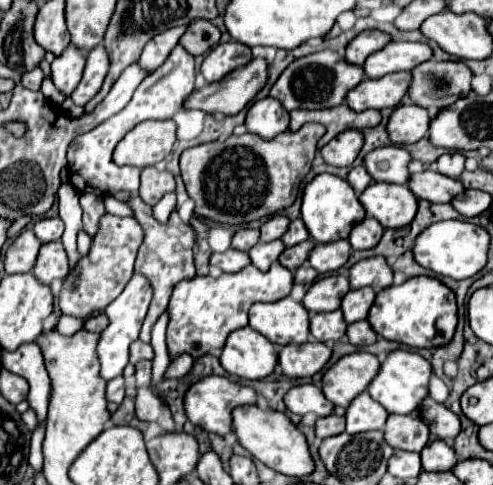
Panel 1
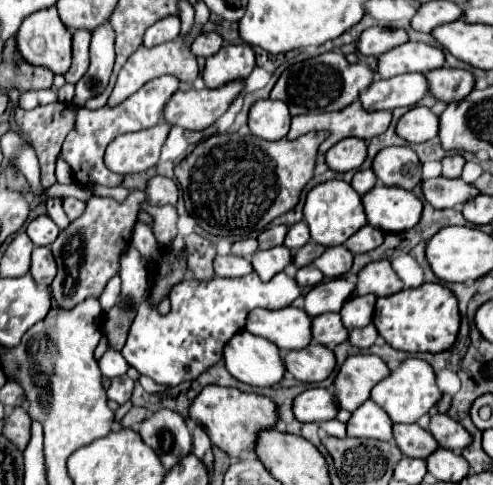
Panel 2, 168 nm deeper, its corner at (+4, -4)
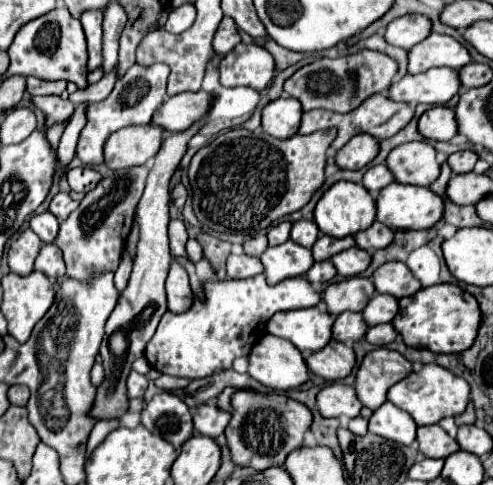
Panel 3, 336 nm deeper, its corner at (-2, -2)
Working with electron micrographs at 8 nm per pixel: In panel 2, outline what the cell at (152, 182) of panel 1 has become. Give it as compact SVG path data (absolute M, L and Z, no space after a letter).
M160 174L148 178L148 184L146 184L144 192L146 192L146 200L152 206L176 204L176 200L178 200L178 186L176 186L176 182L166 178L166 176L160 176Z

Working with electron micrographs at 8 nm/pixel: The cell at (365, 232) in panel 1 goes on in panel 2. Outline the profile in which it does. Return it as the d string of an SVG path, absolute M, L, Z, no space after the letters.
M366 224L362 230L352 234L350 240L346 240L346 246L352 254L364 254L364 252L370 252L376 246L380 246L382 240L384 240L384 232Z

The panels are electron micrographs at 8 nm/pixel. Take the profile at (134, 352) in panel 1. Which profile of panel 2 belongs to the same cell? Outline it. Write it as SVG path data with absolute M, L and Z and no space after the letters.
M278 272L270 282L262 282L258 274L242 278L212 278L208 282L184 280L170 292L170 312L161 315L146 296L134 326L128 332L122 356L140 374L152 378L160 386L178 386L184 380L198 378L212 364L222 360L224 344L240 330L244 330L246 316L252 308L278 310L290 306L300 296L300 288L294 278Z

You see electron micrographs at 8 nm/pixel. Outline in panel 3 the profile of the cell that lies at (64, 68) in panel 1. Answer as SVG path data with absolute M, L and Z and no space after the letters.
M82 12L80 22L84 26L86 32L86 40L88 40L88 70L96 70L102 64L102 18L104 12Z

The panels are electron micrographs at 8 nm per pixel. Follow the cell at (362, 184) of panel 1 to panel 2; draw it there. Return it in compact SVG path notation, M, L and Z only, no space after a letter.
M358 170L358 172L354 174L354 178L352 178L350 184L352 184L352 188L362 196L362 194L366 194L368 190L374 188L376 176L374 176L372 170Z

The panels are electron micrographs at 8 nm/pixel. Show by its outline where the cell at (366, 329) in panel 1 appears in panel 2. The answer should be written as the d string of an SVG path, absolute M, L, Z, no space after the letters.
M368 324L364 328L354 328L354 330L350 330L350 336L348 336L350 344L356 348L362 348L362 350L370 348L376 342L376 338L378 338L378 332L372 324Z

